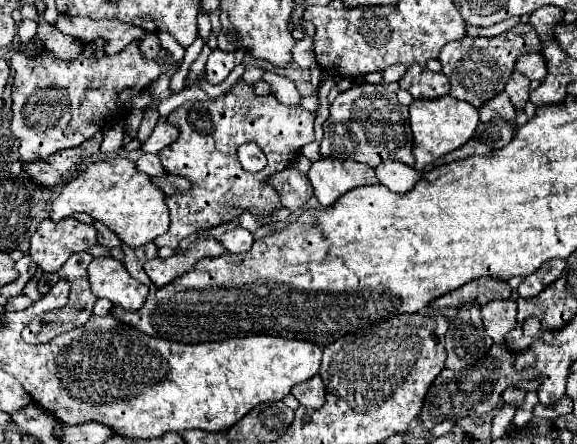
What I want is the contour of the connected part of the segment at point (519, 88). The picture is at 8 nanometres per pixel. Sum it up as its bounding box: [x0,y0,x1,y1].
[505,71,529,109]

